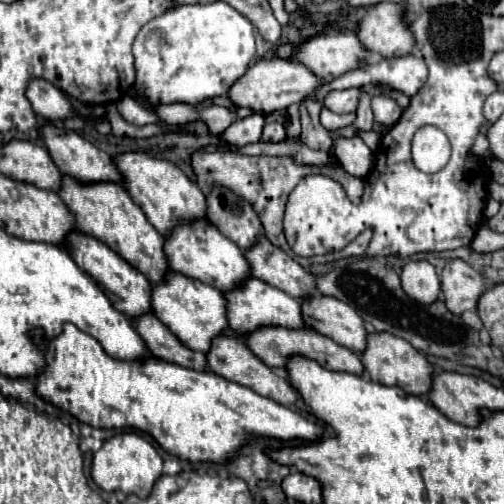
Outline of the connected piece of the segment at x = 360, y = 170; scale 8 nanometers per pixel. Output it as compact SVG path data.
M351 137L351 139L335 139L331 153L337 157L337 161L341 163L341 167L345 167L345 171L349 175L355 177L365 177L371 169L371 149L363 143L361 137Z

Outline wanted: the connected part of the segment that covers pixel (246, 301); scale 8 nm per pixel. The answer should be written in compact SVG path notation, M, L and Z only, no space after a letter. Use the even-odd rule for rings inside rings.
M251 277L249 281L245 281L245 285L237 287L235 291L227 293L227 303L229 303L229 327L235 335L249 335L253 331L257 331L259 327L307 327L307 323L303 321L301 315L301 301L285 295L283 291L269 287L267 283Z

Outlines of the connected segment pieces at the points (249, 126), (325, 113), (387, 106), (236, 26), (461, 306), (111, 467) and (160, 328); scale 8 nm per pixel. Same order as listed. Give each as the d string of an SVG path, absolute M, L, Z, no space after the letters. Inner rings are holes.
M253 113L249 117L237 119L233 121L221 135L221 141L233 143L233 145L249 145L249 143L257 143L261 139L261 131L263 131L263 123L265 117L261 113Z
M327 107L321 109L321 125L323 125L325 129L329 129L329 131L347 127L347 125L353 123L353 119L355 119L355 113L349 113L349 115L337 115L337 113L329 111Z
M375 95L371 99L371 109L373 109L375 121L379 125L387 125L387 127L393 127L403 113L403 109L397 105L397 101L389 95Z
M213 1L207 5L177 5L163 15L151 19L137 35L133 43L135 55L135 91L137 97L147 99L147 109L171 103L201 105L207 99L223 97L229 93L231 85L243 77L251 59L255 57L255 27L239 11L223 1Z
M451 259L441 275L445 305L453 315L475 311L479 297L487 291L483 275L463 259Z
M121 433L103 443L93 455L93 481L105 491L121 489L125 495L133 493L139 499L147 499L155 481L163 475L163 459L157 449L137 433Z
M153 313L143 315L135 323L137 331L141 331L141 337L149 347L149 353L157 359L167 363L181 363L181 367L193 367L195 371L207 369L207 355L185 347Z

